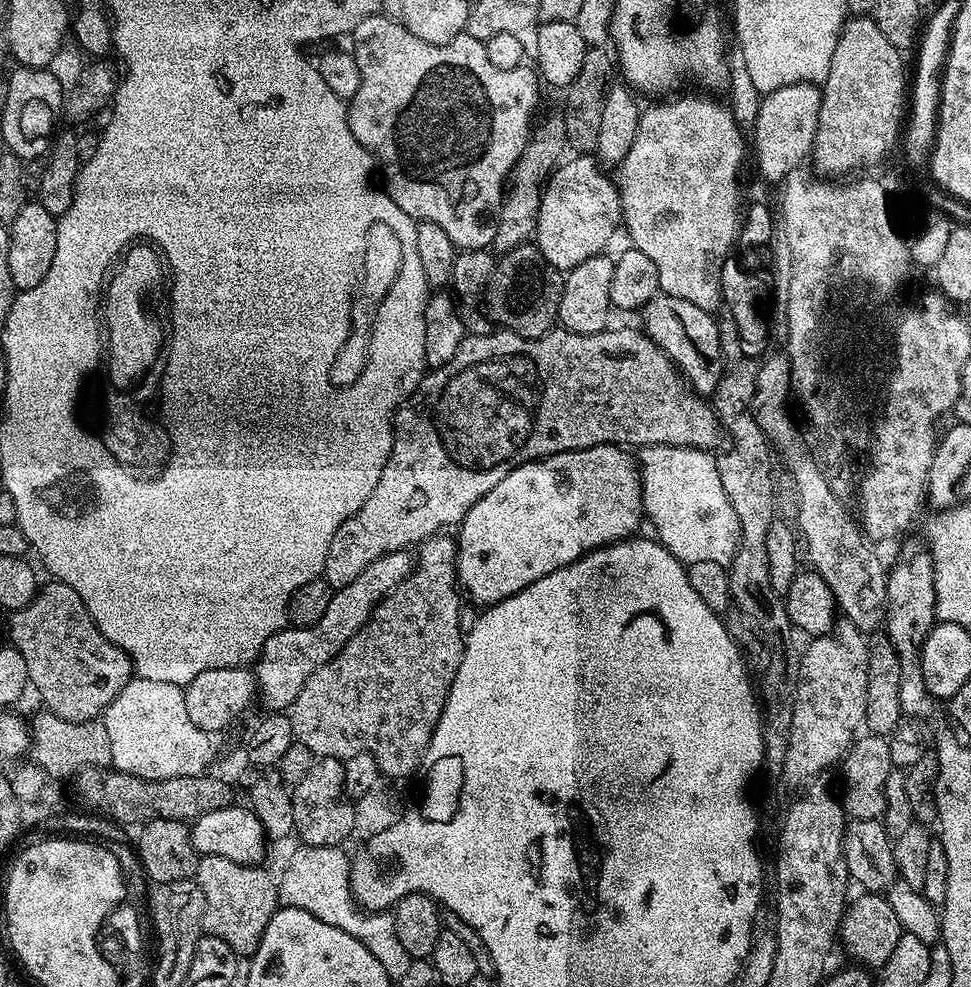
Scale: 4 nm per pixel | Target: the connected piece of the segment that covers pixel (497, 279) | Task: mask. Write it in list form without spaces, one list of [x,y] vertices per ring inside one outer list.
[[[535,243],[520,244],[514,250],[503,253],[495,261],[495,268],[490,274],[486,291],[486,304],[488,300],[486,312],[492,324],[499,326],[505,332],[513,332],[527,340],[537,340],[538,337],[553,331],[560,314],[564,278],[565,273],[558,271],[554,266],[550,266],[550,262],[546,262],[546,258]]]

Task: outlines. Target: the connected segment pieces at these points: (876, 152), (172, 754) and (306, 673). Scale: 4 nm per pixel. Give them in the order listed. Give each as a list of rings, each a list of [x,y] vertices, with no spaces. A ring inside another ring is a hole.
[[[865,14],[849,19],[840,30],[840,37],[834,46],[834,58],[830,62],[830,74],[822,82],[822,107],[820,109],[820,121],[816,137],[812,143],[811,159],[816,160],[817,173],[823,174],[828,178],[844,178],[849,174],[859,173],[861,170],[868,170],[871,164],[876,164],[879,160],[884,160],[892,152],[892,147],[897,147],[898,141],[902,136],[902,125],[906,120],[906,97],[910,92],[909,77],[904,77],[904,59],[905,57],[894,46],[890,46],[890,41],[886,39],[886,34],[878,30],[875,19],[871,15]]]
[[[133,678],[104,708],[102,719],[106,734],[110,734],[111,767],[115,771],[143,780],[198,776],[205,771],[210,736],[190,722],[181,685]]]
[[[403,550],[386,554],[382,558],[370,562],[370,566],[366,566],[366,570],[362,570],[362,574],[358,574],[358,578],[354,578],[354,582],[335,589],[325,613],[312,625],[308,627],[286,626],[281,632],[275,632],[265,642],[264,649],[260,651],[260,655],[254,664],[256,686],[259,695],[268,699],[269,709],[291,709],[294,698],[298,698],[298,690],[302,690],[306,678],[310,678],[310,674],[314,674],[314,670],[320,664],[334,659],[339,654],[342,646],[346,646],[346,642],[350,642],[350,638],[354,638],[354,634],[358,634],[360,627],[369,620],[374,609],[380,605],[380,600],[383,596],[387,596],[389,592],[394,591],[401,581],[412,573],[413,567],[414,556],[411,551]]]

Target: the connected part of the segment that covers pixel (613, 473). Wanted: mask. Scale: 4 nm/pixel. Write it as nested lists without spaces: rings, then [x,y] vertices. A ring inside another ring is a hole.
[[[599,444],[577,452],[559,452],[553,456],[545,456],[543,460],[531,460],[529,464],[517,464],[515,468],[510,470],[510,474],[506,474],[506,478],[502,478],[502,482],[498,482],[498,486],[494,486],[494,490],[490,490],[490,494],[478,498],[478,502],[474,502],[474,506],[470,506],[470,510],[460,521],[458,525],[460,536],[458,535],[456,540],[456,579],[466,596],[466,591],[468,591],[469,598],[467,596],[467,599],[476,606],[497,604],[518,594],[526,586],[530,586],[530,582],[538,582],[538,578],[546,578],[546,574],[574,562],[585,552],[593,552],[595,548],[602,548],[605,544],[635,537],[639,533],[636,531],[640,528],[640,520],[642,524],[645,519],[644,499],[640,493],[640,469],[637,461],[633,457],[631,460],[624,452],[627,451],[615,444]]]

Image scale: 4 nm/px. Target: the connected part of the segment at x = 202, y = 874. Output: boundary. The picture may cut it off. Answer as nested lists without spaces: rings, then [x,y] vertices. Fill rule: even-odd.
[[[200,856],[195,881],[202,890],[204,899],[203,931],[214,938],[222,938],[222,942],[226,942],[226,946],[230,946],[230,950],[234,950],[237,957],[251,958],[258,950],[258,942],[262,942],[262,934],[278,907],[277,877],[271,876],[264,866],[239,864],[221,856]]]

